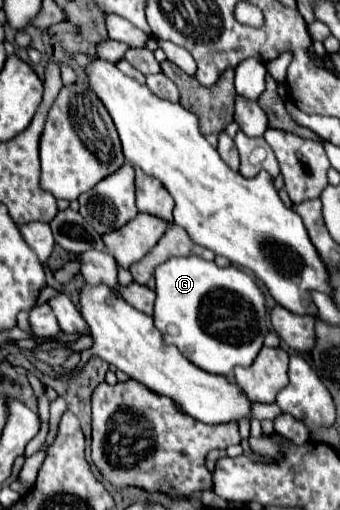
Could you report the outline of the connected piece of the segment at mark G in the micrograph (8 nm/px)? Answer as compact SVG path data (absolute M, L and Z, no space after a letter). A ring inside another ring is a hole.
M199 256L185 258L169 258L159 264L153 272L155 278L155 328L163 334L165 344L175 344L183 356L187 356L199 368L207 368L207 372L229 376L235 366L249 366L259 354L263 340L269 332L269 312L265 308L265 296L259 286L251 280L249 274L241 272L235 266L217 268L215 262L203 260Z

